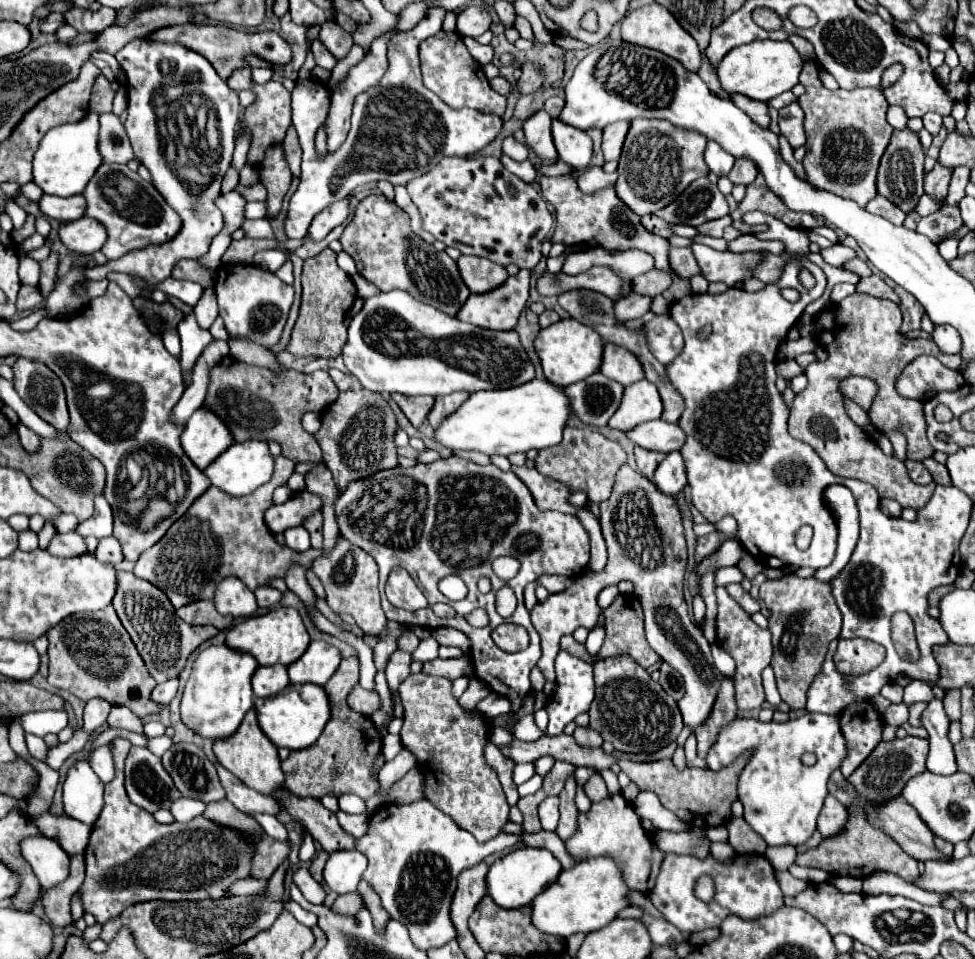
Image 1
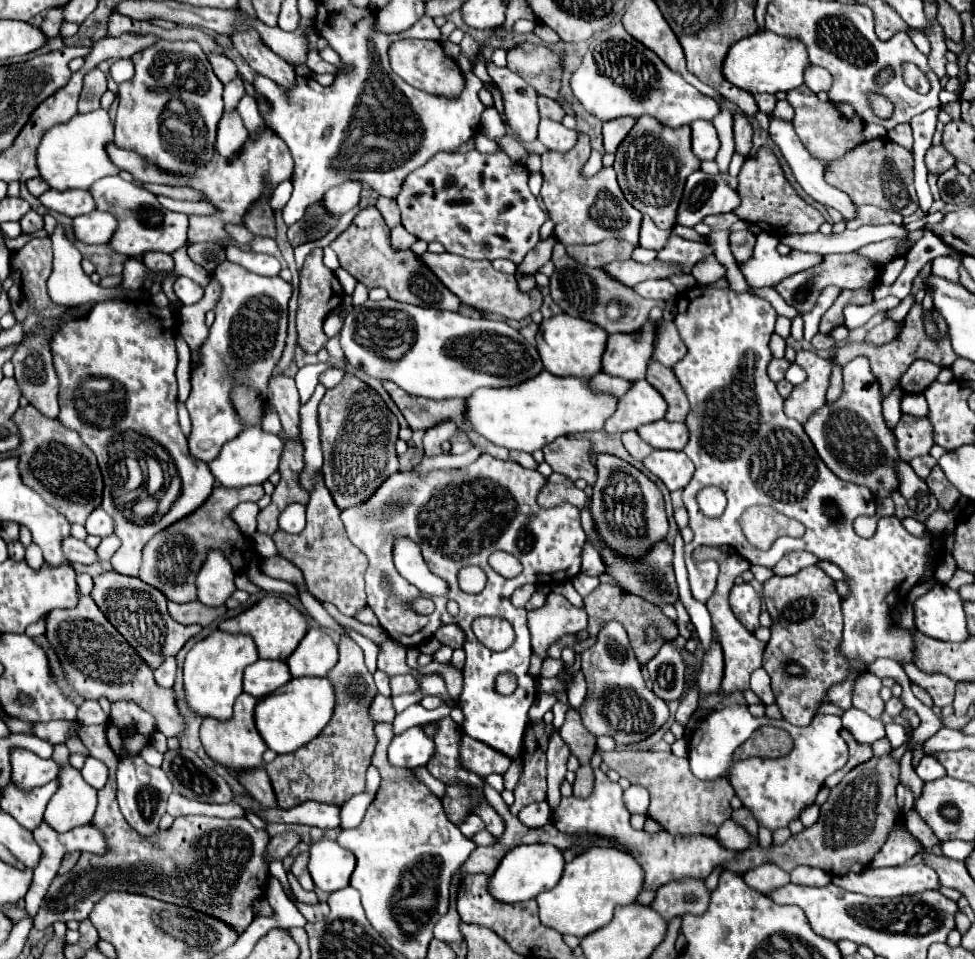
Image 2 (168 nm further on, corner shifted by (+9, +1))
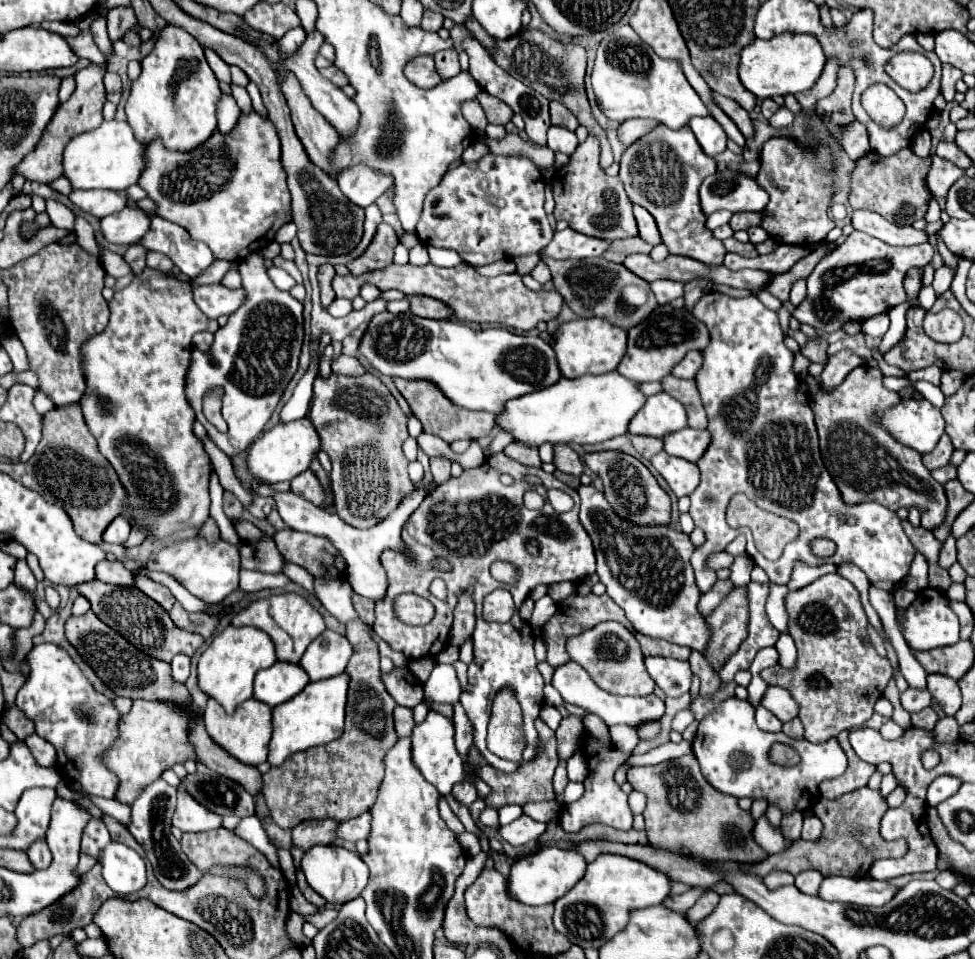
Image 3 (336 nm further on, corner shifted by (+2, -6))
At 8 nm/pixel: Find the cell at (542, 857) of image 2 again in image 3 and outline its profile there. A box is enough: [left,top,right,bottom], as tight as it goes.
[509,846,587,906]

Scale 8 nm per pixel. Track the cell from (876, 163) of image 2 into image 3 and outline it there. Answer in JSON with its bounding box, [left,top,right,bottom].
[849,148,931,226]

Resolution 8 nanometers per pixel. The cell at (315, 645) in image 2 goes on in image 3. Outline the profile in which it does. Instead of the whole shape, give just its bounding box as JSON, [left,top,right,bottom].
[301,630,353,680]

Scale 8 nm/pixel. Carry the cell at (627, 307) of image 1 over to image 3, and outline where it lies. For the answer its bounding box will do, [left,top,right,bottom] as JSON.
[651,280,683,304]

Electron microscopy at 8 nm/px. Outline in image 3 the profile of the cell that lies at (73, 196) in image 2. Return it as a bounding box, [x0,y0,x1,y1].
[69,190,129,218]

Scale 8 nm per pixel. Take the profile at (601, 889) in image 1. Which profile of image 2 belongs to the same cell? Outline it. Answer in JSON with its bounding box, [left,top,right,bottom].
[536,847,642,937]

